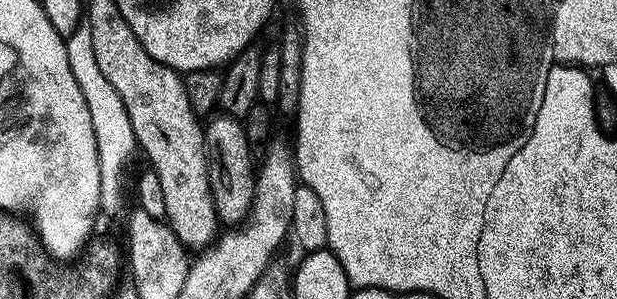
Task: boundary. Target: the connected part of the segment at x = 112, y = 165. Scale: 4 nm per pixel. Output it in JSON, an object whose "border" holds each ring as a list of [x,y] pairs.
{"border":[[[85,26],[70,34],[67,42],[67,59],[73,72],[73,80],[81,88],[81,96],[85,96],[85,104],[93,120],[95,143],[99,149],[101,167],[101,192],[99,204],[102,213],[119,214],[123,210],[123,161],[127,154],[136,153],[133,128],[129,124],[129,116],[125,112],[125,104],[121,104],[121,96],[117,96],[117,88],[105,80],[101,68],[97,65],[97,56],[93,54],[93,38]]]}

